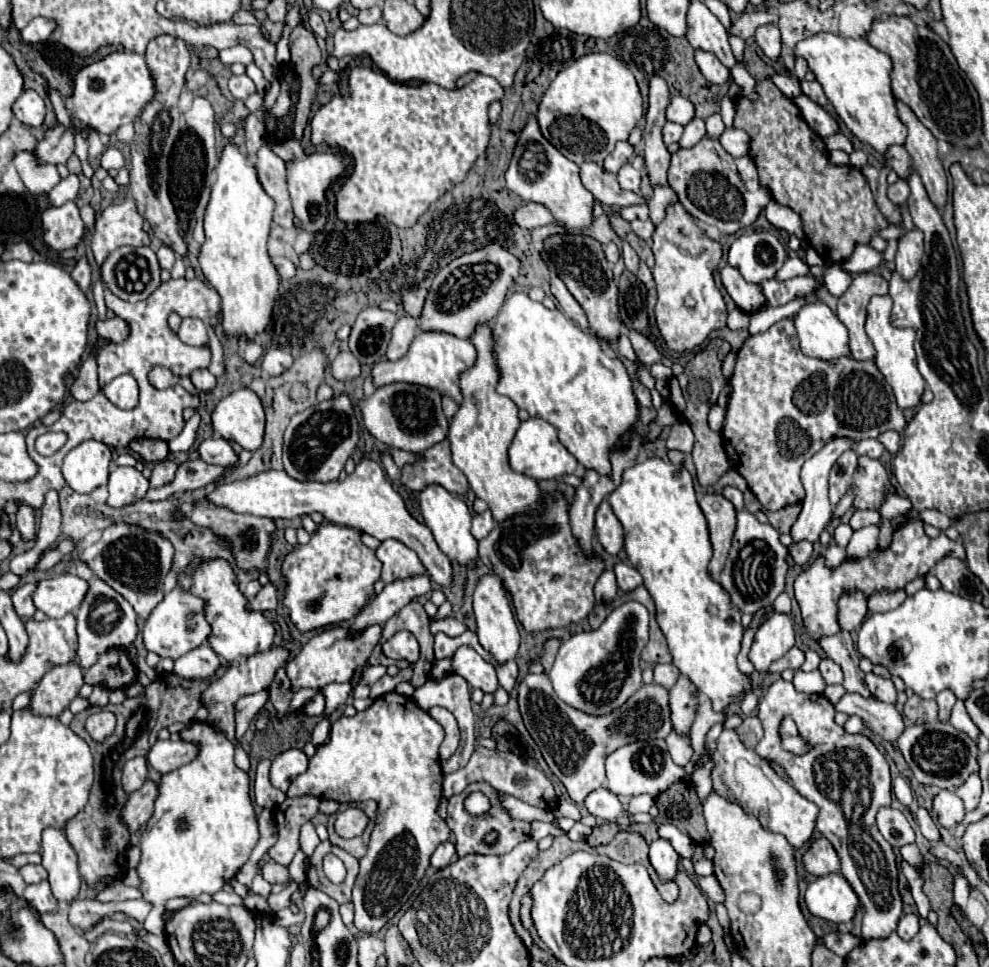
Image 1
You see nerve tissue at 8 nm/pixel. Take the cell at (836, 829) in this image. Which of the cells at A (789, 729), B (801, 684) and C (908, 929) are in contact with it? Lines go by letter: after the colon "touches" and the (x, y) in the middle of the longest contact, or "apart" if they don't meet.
A: touches (799, 732)
B: touches (803, 692)
C: touches (898, 921)

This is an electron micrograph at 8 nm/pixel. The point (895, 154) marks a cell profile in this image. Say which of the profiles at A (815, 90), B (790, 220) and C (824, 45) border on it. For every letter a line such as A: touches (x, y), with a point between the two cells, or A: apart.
A: apart
B: apart
C: touches (890, 148)

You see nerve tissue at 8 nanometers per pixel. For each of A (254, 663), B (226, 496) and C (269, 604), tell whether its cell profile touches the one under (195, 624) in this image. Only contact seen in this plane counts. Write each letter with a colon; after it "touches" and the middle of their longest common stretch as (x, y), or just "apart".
A: apart
B: apart
C: apart

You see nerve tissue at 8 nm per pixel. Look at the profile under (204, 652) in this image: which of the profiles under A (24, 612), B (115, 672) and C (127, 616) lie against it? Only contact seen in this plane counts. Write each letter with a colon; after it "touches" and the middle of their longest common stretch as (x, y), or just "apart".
A: apart
B: apart
C: apart

